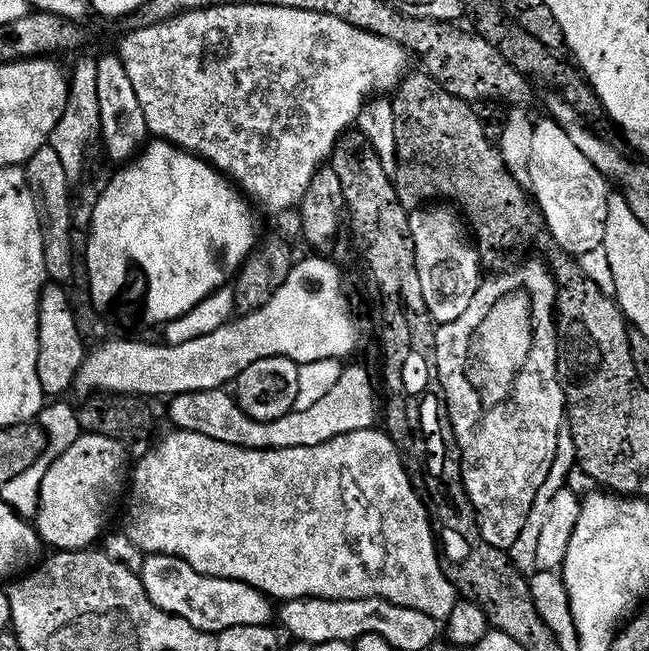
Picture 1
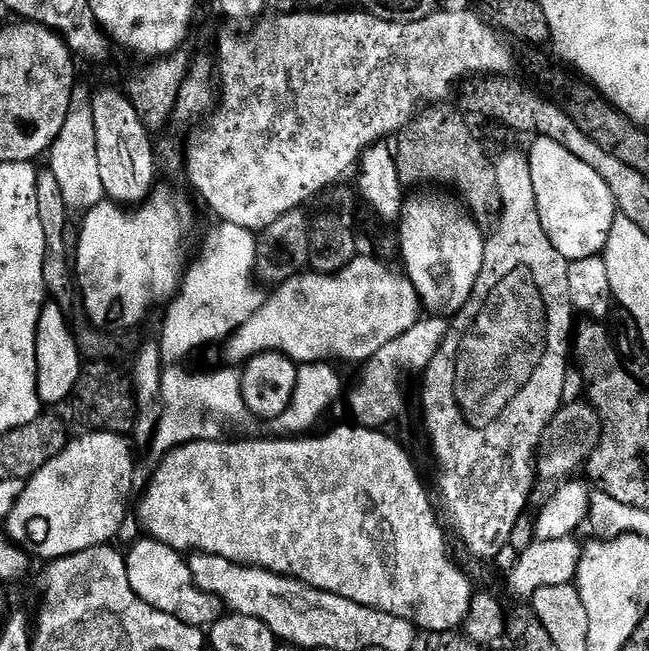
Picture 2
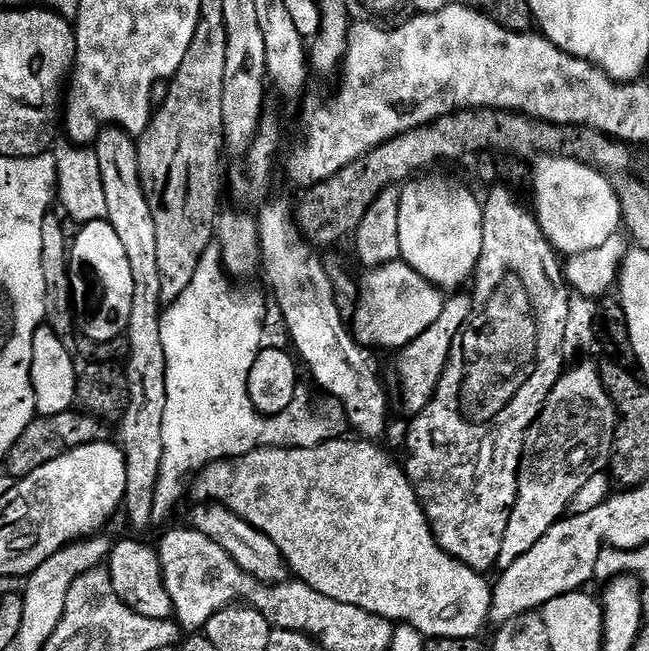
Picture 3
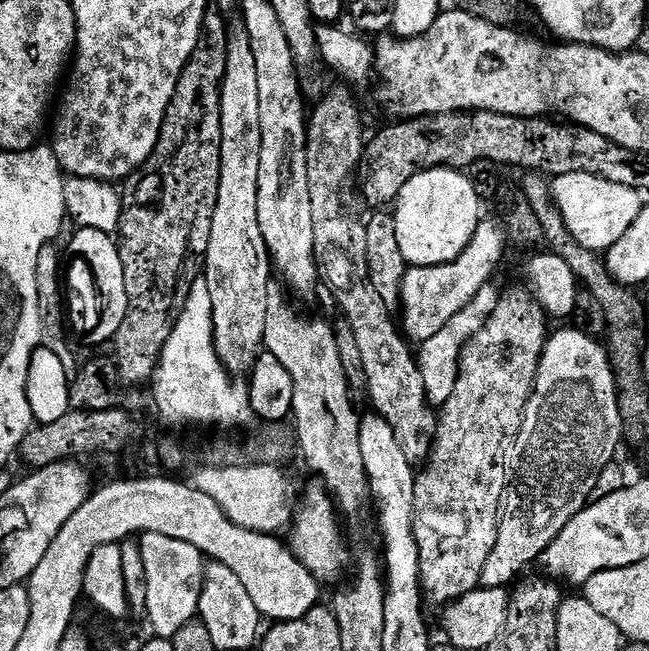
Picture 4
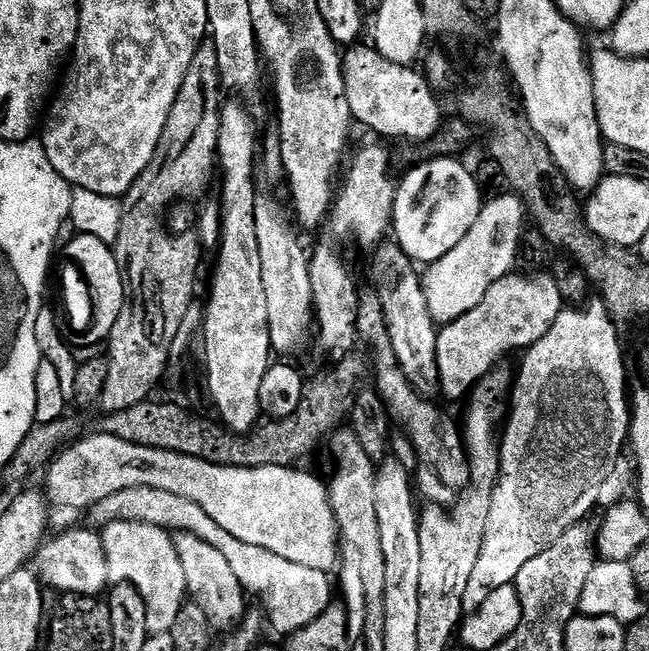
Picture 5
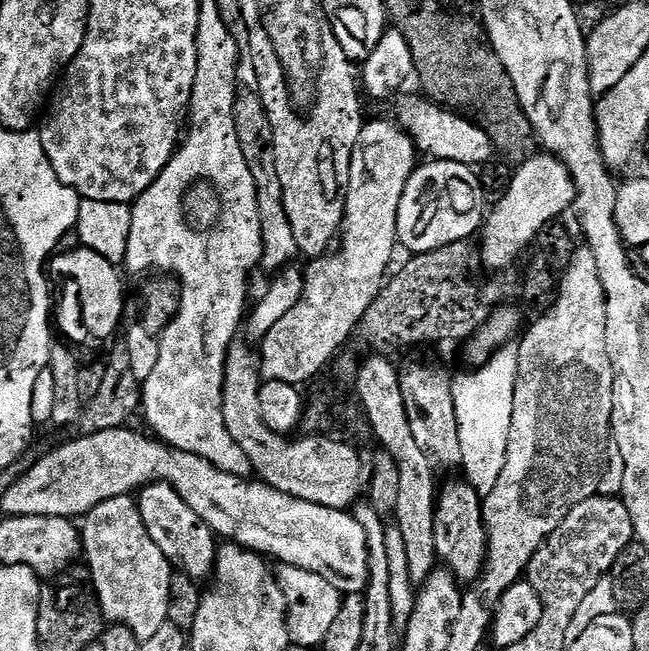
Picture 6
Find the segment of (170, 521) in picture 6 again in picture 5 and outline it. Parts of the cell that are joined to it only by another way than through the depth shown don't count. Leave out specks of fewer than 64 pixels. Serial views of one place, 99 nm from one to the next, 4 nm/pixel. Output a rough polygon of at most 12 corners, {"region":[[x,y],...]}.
{"region":[[189,532],[174,539],[191,603],[231,629],[249,597],[230,562]]}

